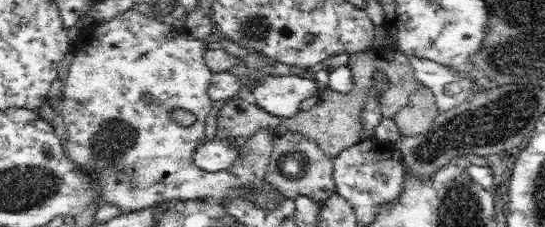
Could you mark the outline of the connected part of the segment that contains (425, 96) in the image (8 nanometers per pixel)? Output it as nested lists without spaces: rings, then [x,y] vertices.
[[[421,85],[392,119],[401,136],[425,134],[431,129],[437,115],[436,99],[428,87]]]

